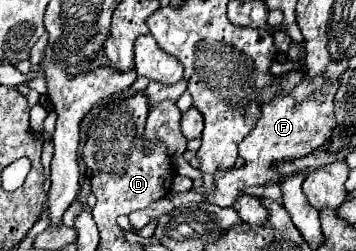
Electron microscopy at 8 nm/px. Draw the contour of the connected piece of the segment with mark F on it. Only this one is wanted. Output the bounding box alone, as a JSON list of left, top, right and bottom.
[192,80,339,206]

